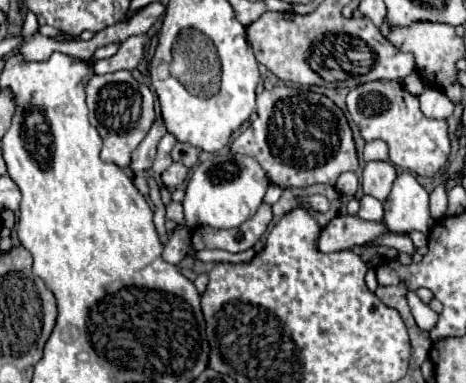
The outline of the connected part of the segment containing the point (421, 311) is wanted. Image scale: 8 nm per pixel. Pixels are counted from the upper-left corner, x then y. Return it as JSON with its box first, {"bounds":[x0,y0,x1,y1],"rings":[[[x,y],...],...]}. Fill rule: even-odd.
{"bounds":[408,291,438,331],"rings":[[[408,291],[408,305],[410,305],[412,315],[414,315],[414,319],[416,319],[416,323],[418,323],[420,329],[432,331],[432,329],[436,327],[436,323],[438,323],[438,313],[432,311],[414,291]]]}

